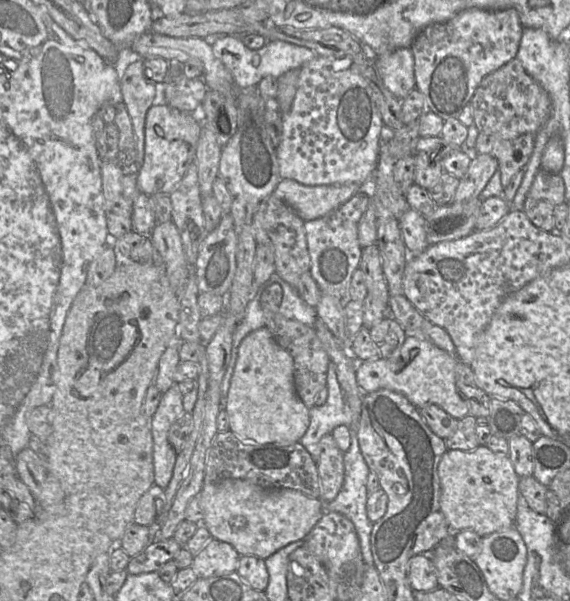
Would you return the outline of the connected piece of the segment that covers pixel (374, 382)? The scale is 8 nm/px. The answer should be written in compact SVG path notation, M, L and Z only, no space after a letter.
M407 336L398 359L379 357L363 362L357 368L357 382L364 393L385 388L401 393L417 408L434 404L457 420L469 414L467 403L456 389L455 357L427 340Z

